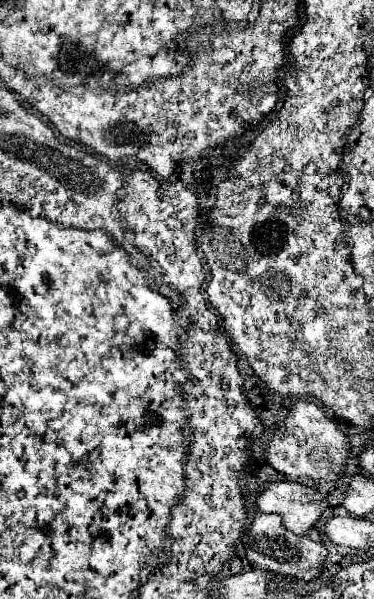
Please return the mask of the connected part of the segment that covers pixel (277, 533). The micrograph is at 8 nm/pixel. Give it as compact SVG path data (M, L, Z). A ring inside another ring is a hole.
M257 512L255 520L251 522L249 530L243 536L243 544L245 544L247 560L253 566L259 566L269 572L279 572L279 574L303 578L305 582L313 582L321 576L323 566L325 566L325 558L329 554L321 542L319 530L311 530L311 534L307 534L307 536L297 536L297 534L291 534L289 530L283 528L279 514L263 514L263 512Z

